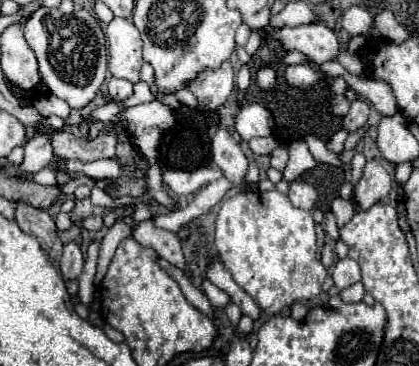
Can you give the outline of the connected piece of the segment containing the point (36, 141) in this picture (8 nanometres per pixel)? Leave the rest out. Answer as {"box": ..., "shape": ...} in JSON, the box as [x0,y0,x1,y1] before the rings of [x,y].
{"box":[17,136,53,180],"shape":[[[35,136],[25,144],[25,158],[17,168],[17,178],[27,180],[33,174],[37,174],[39,170],[43,170],[45,166],[49,166],[53,160],[53,150],[51,150],[51,142],[47,136]]]}

